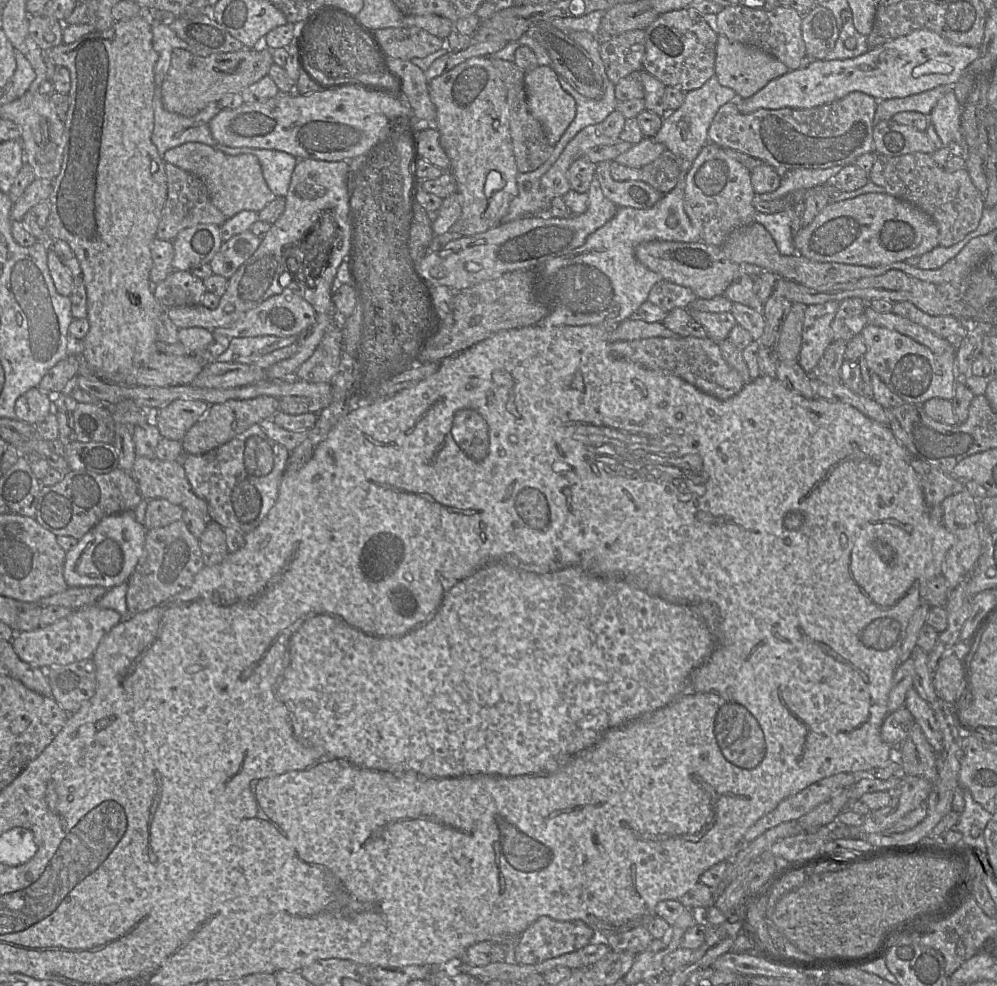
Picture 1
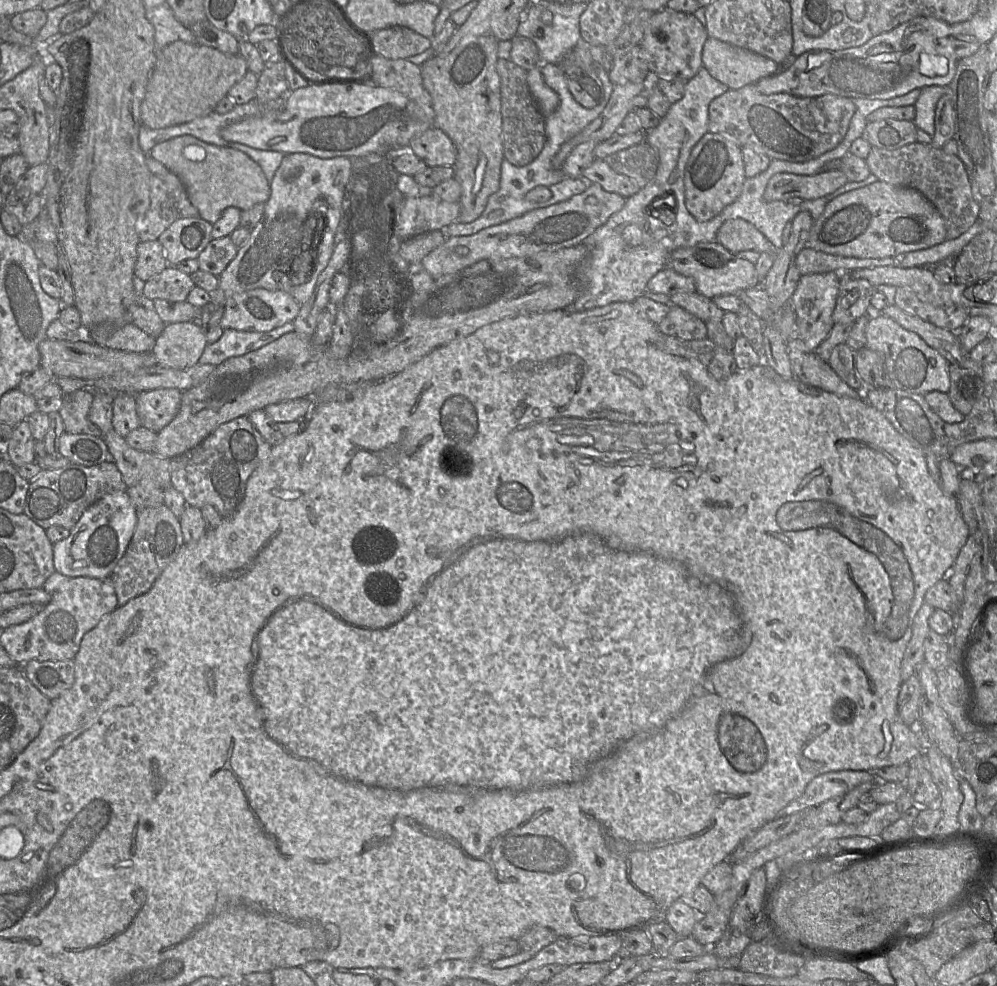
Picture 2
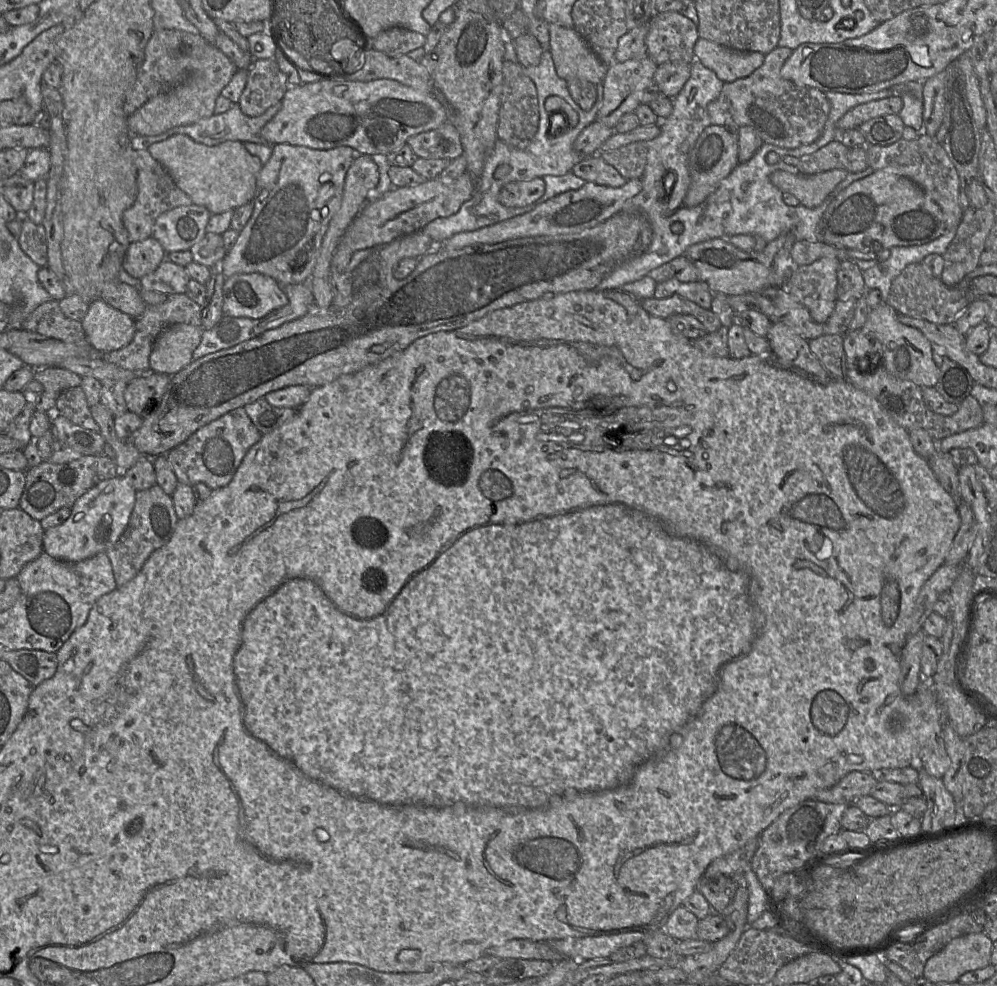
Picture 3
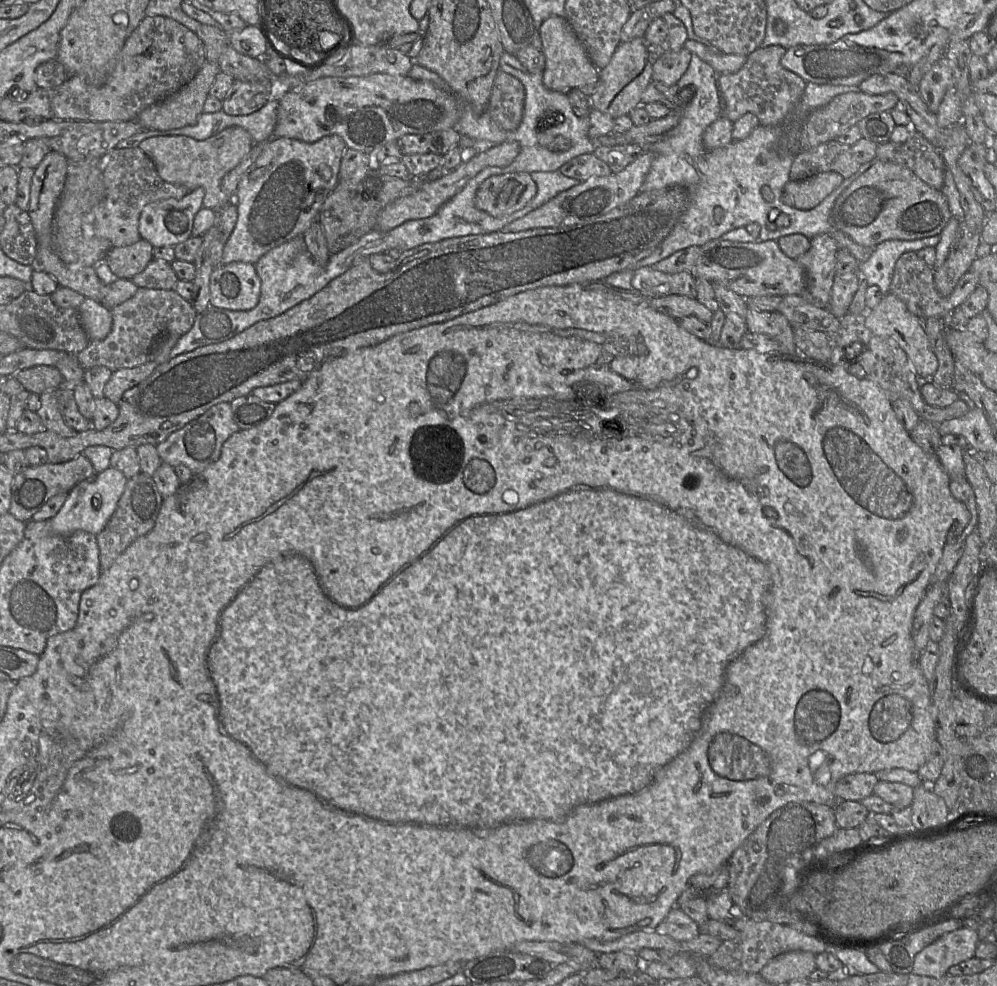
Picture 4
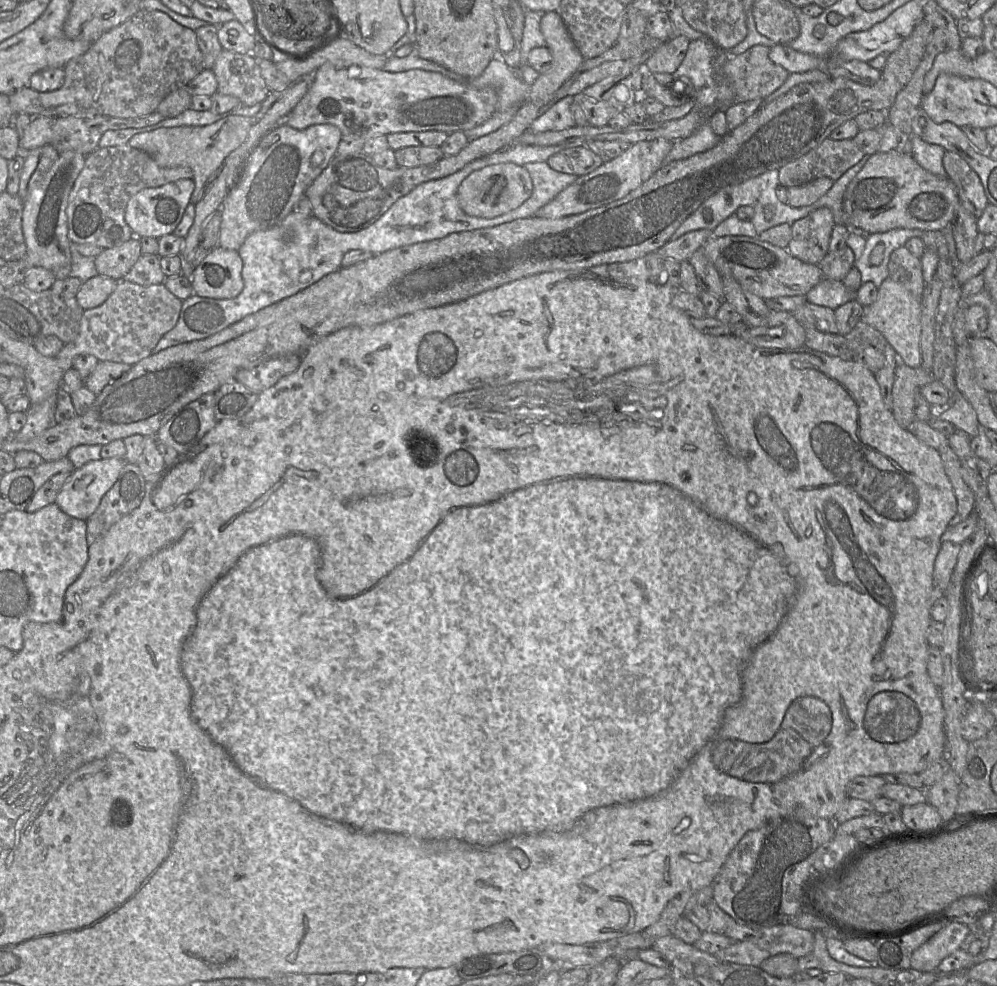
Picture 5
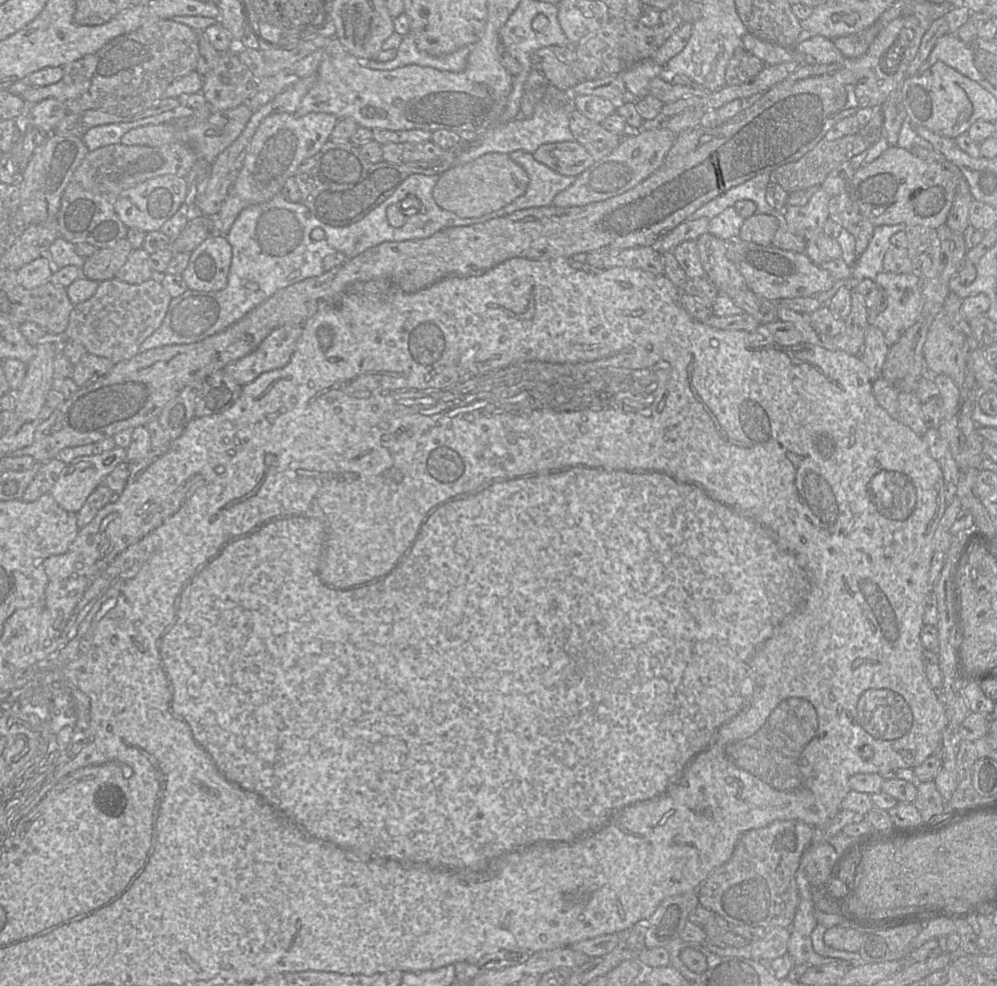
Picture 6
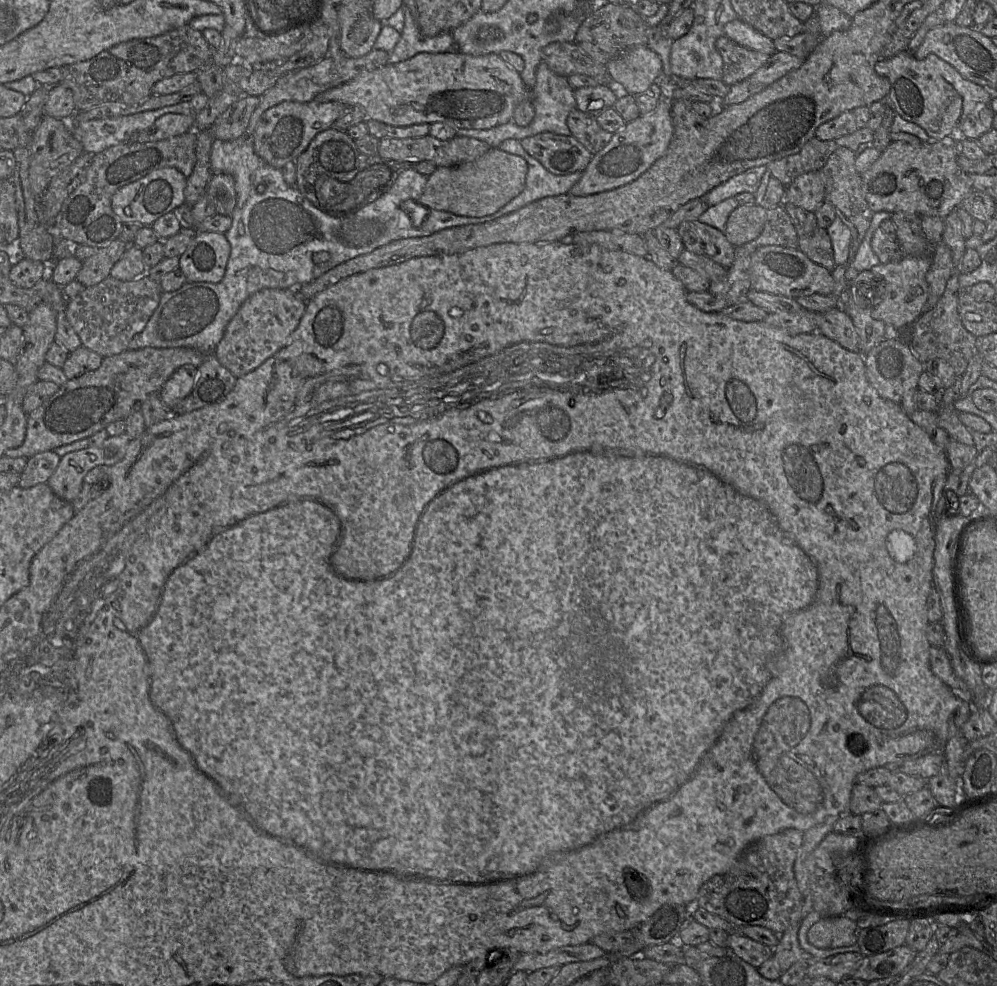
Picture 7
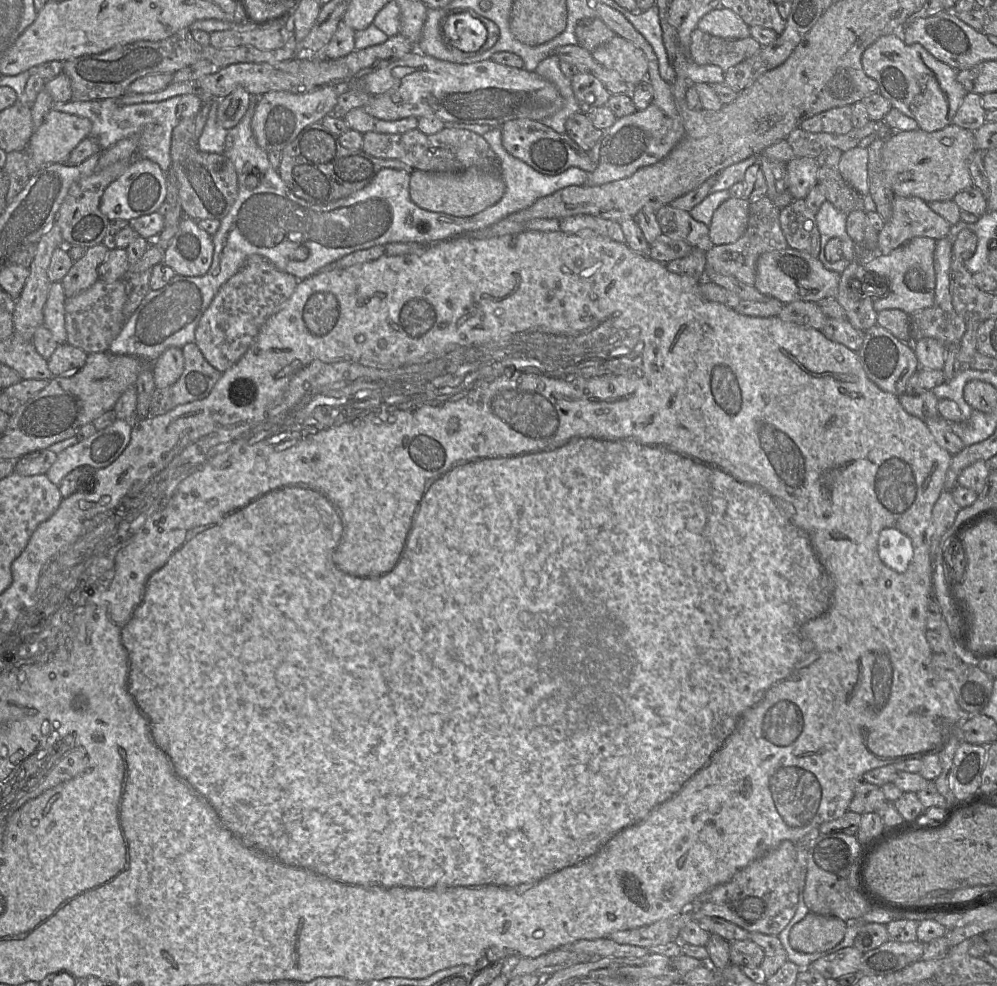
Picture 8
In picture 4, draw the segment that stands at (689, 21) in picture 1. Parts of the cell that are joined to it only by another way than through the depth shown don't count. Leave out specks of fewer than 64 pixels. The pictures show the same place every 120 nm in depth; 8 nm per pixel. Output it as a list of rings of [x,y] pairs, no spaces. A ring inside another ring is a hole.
[[[666,13],[652,21],[644,39],[656,53],[664,53],[681,50],[688,36],[684,24],[673,13]]]

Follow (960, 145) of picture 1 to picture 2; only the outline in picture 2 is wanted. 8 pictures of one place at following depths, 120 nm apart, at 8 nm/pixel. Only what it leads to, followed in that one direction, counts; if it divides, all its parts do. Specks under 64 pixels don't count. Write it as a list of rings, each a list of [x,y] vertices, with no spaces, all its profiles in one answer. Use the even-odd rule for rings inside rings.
[[[929,86],[921,89],[914,107],[916,116],[913,120],[915,126],[927,132],[931,137],[935,134],[935,110],[941,97],[949,93],[949,88],[942,86]]]

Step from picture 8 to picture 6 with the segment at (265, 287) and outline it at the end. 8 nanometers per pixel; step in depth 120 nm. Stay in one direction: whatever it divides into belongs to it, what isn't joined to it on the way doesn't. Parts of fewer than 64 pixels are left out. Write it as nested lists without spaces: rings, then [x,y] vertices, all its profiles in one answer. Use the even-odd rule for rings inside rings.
[[[301,325],[275,328],[253,352],[229,363],[223,370],[241,386],[249,384],[264,372],[286,366],[301,333]]]

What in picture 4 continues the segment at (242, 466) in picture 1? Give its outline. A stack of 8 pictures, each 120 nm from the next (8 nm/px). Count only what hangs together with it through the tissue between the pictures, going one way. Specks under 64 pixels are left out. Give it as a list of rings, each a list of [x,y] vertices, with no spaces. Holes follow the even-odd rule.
[[[219,403],[183,428],[171,433],[165,441],[156,446],[156,450],[164,463],[173,468],[184,465],[194,475],[198,475],[219,459],[225,441],[239,430],[230,403]]]

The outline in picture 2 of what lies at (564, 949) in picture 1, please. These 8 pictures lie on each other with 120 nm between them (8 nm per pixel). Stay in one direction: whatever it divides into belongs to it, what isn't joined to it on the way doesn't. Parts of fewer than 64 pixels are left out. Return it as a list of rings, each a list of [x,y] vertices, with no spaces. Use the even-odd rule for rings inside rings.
[[[534,925],[527,929],[518,939],[519,951],[509,957],[501,958],[490,962],[495,969],[508,968],[528,961],[541,949],[553,943],[560,937],[549,928]]]

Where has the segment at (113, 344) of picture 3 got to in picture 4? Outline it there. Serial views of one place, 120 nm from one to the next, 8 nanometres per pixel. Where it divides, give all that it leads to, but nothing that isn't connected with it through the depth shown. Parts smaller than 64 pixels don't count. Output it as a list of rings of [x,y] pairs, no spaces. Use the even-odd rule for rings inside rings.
[[[84,299],[79,307],[79,317],[89,340],[102,340],[111,331],[111,310],[93,299]]]

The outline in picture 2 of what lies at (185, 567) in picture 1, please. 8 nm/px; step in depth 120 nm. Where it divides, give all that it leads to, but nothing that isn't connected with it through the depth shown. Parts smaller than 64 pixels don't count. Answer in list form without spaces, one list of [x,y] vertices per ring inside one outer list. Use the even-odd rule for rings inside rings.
[[[165,504],[137,508],[137,524],[133,536],[111,576],[118,605],[124,605],[149,591],[162,571],[175,559],[184,543],[180,520]]]

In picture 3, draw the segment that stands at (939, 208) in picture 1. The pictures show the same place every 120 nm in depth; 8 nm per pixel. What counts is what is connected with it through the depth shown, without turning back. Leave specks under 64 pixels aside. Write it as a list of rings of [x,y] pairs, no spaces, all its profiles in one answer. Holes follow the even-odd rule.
[[[922,132],[914,140],[902,138],[888,146],[867,144],[866,153],[868,166],[873,169],[873,172],[881,169],[889,170],[916,183],[940,207],[946,231],[957,229],[964,214],[964,209],[959,202],[959,175],[946,151],[935,138]]]

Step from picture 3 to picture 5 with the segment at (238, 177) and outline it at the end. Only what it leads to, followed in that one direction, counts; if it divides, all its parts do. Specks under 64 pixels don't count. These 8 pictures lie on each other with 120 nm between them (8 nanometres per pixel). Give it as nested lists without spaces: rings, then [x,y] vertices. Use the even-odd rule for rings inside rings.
[[[225,114],[218,121],[206,126],[159,128],[139,133],[129,140],[128,145],[146,152],[161,167],[186,166],[191,168],[195,183],[191,203],[196,204],[203,197],[207,179],[223,164],[231,152],[245,142],[253,124],[254,118]]]

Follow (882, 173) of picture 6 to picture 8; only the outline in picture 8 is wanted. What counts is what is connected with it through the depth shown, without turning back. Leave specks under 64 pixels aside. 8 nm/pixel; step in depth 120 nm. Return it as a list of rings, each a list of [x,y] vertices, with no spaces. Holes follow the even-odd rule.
[[[953,123],[934,132],[925,132],[921,129],[894,131],[891,136],[885,139],[882,167],[887,183],[894,195],[918,197],[926,203],[949,201],[953,200],[957,193],[973,186],[973,180],[969,171],[969,157],[976,150],[974,132]]]

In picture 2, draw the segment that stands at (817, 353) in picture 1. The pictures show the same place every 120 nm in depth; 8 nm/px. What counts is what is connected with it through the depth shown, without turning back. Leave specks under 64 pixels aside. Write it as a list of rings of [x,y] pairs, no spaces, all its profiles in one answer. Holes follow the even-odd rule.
[[[835,272],[802,275],[790,306],[796,313],[796,335],[804,343],[804,352],[815,352],[828,337],[834,323],[833,312],[839,292],[839,274]]]

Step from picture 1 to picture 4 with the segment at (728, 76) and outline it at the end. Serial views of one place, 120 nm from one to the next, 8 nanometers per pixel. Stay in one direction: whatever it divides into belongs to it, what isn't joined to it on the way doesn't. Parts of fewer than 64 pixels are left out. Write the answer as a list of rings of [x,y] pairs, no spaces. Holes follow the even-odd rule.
[[[687,40],[684,47],[691,54],[696,54],[702,61],[709,64],[718,74],[730,74],[739,71],[747,60],[746,55],[725,54],[717,49],[694,40]]]

